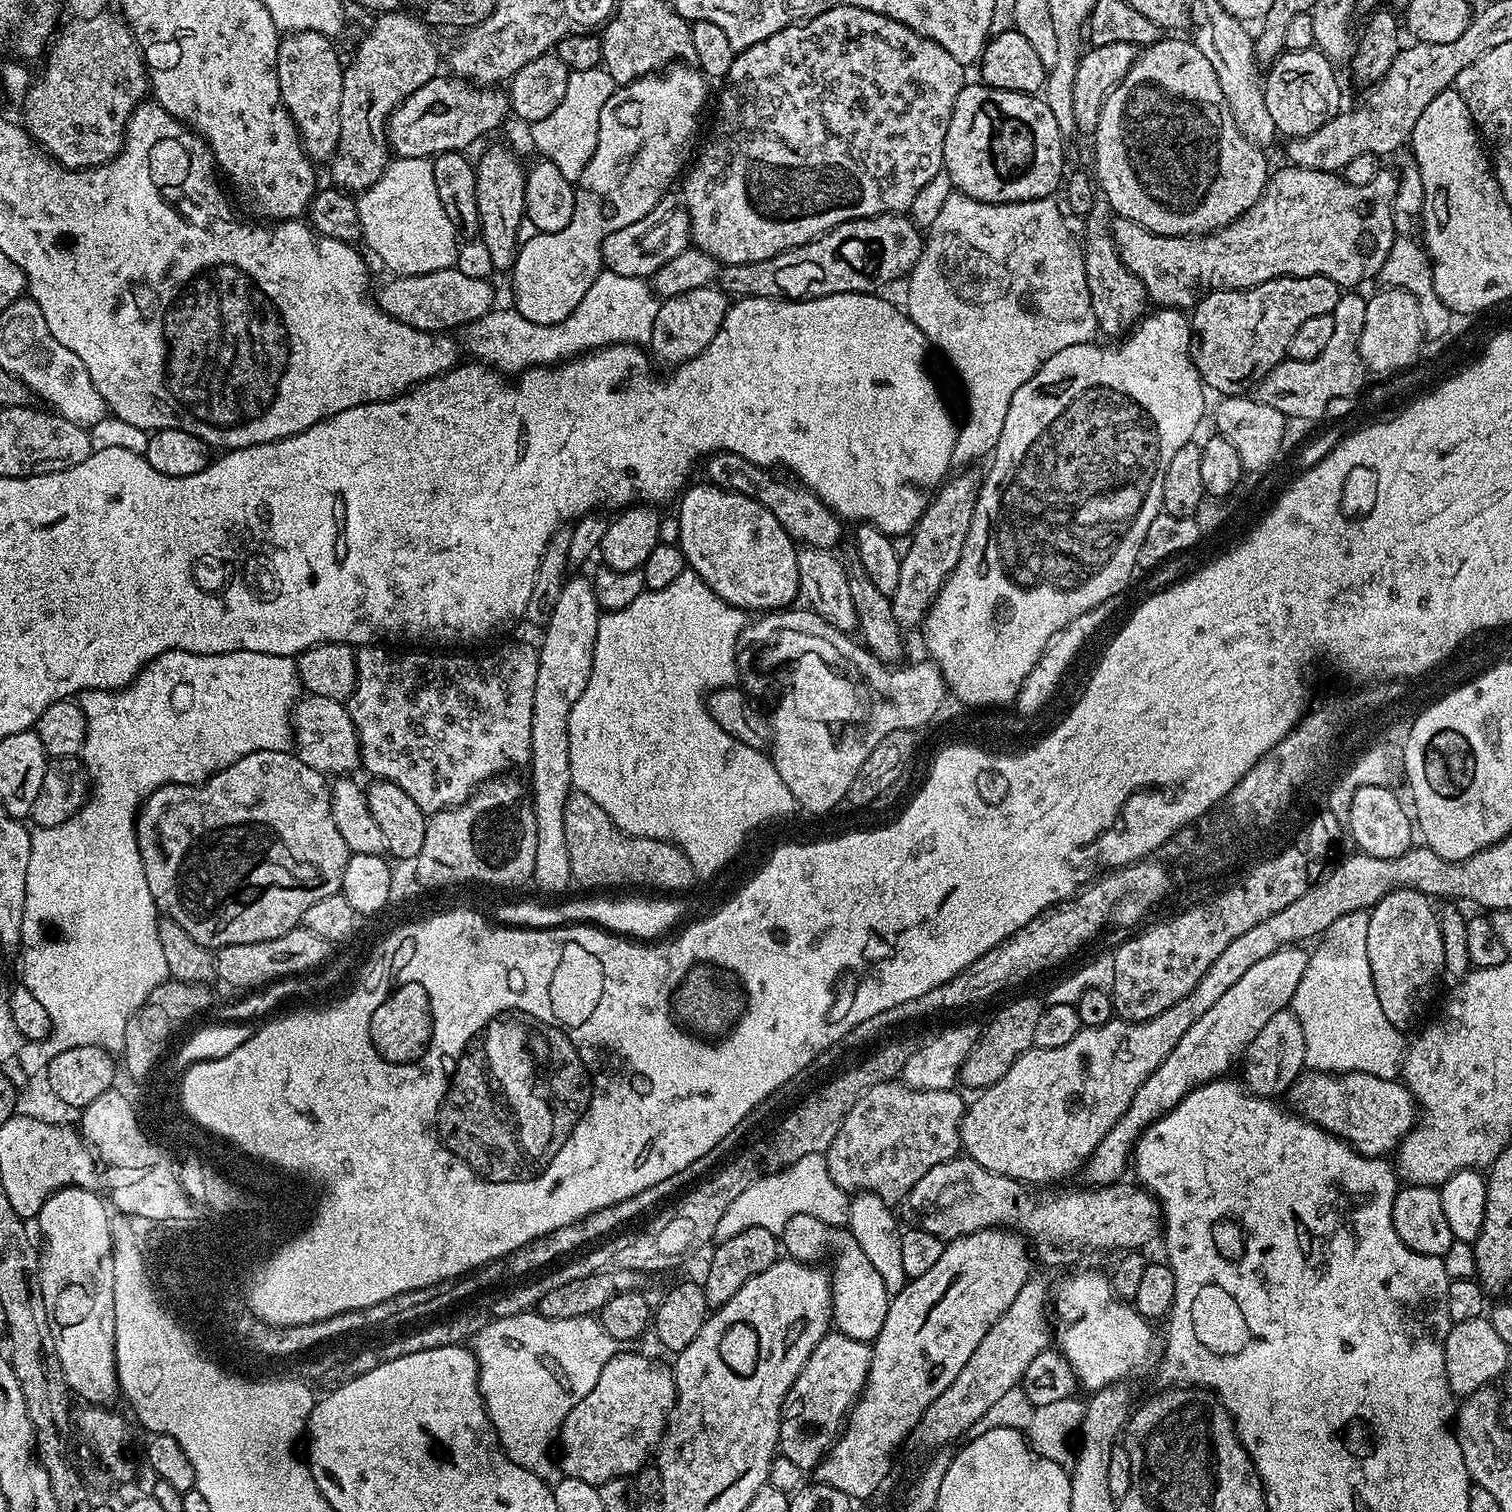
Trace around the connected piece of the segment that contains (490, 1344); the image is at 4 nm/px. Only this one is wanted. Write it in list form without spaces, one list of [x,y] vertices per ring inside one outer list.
[[[529,1310],[520,1312],[516,1316],[500,1314],[497,1317],[497,1320],[489,1319],[485,1322],[482,1330],[478,1330],[474,1337],[474,1351],[476,1354],[476,1365],[478,1366],[478,1378],[480,1379],[480,1393],[484,1399],[484,1408],[488,1411],[488,1417],[494,1426],[496,1437],[500,1439],[500,1446],[504,1449],[504,1453],[515,1464],[522,1466],[522,1470],[530,1470],[530,1474],[538,1474],[538,1478],[542,1478],[542,1482],[555,1486],[561,1480],[562,1473],[554,1456],[551,1456],[548,1451],[551,1448],[553,1451],[554,1445],[557,1443],[560,1427],[564,1424],[566,1414],[570,1414],[570,1410],[574,1410],[574,1406],[578,1406],[578,1402],[582,1402],[582,1398],[586,1398],[586,1394],[590,1394],[590,1390],[594,1390],[594,1386],[598,1382],[598,1374],[602,1374],[602,1366],[606,1366],[606,1362],[610,1362],[610,1358],[616,1356],[618,1342],[614,1338],[610,1338],[610,1334],[606,1334],[606,1330],[596,1316],[558,1318],[555,1320],[554,1318],[546,1318],[540,1315],[539,1311]]]

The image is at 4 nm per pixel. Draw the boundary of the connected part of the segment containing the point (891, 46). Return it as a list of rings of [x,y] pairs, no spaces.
[[[834,6],[814,18],[778,30],[778,34],[770,34],[770,38],[754,42],[754,46],[739,49],[734,66],[730,66],[723,81],[724,89],[716,100],[712,133],[704,145],[699,145],[691,161],[692,169],[690,164],[688,177],[687,172],[683,177],[682,199],[692,231],[691,243],[721,265],[762,262],[766,258],[774,258],[774,254],[802,246],[842,222],[867,220],[869,216],[881,216],[887,212],[907,213],[918,192],[943,169],[946,130],[950,126],[950,114],[954,114],[954,102],[966,83],[964,72],[965,65],[959,64],[954,54],[946,54],[938,42],[920,36],[910,30],[910,26],[894,18],[886,18],[882,14],[874,14],[874,10],[862,10],[858,6]]]

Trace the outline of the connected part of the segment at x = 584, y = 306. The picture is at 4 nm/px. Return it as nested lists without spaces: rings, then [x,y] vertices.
[[[607,270],[586,290],[586,298],[578,302],[576,309],[557,324],[535,324],[515,307],[493,307],[482,318],[464,325],[458,336],[473,352],[477,361],[505,374],[519,374],[527,368],[555,366],[565,360],[607,344],[635,344],[648,346],[652,343],[654,318],[658,318],[661,301],[653,285],[638,276],[623,276]]]

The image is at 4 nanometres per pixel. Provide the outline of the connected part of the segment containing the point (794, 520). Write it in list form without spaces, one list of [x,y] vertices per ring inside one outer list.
[[[721,450],[707,457],[706,464],[708,464],[707,479],[711,483],[727,486],[742,493],[743,496],[755,496],[759,504],[766,506],[766,510],[770,510],[770,514],[778,518],[786,534],[791,536],[797,545],[829,550],[837,547],[835,544],[840,540],[841,519],[803,484],[793,482],[791,479],[779,480],[778,477],[768,473],[771,471],[767,467],[755,464],[753,460],[747,460],[733,452]]]

